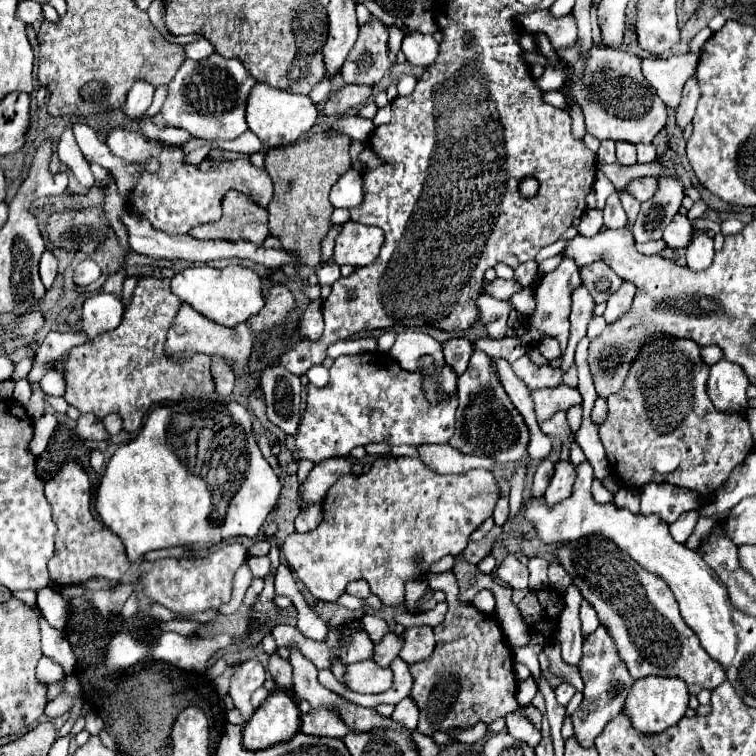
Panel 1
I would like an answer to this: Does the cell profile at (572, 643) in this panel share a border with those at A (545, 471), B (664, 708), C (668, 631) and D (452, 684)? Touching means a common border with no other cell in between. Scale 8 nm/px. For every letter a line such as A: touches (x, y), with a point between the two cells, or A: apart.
A: apart
B: apart
C: touches (578, 590)
D: apart

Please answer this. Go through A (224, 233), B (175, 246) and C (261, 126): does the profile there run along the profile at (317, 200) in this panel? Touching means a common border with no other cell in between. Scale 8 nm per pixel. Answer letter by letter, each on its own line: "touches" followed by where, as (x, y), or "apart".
A: touches (267, 222)
B: touches (292, 253)
C: touches (286, 145)

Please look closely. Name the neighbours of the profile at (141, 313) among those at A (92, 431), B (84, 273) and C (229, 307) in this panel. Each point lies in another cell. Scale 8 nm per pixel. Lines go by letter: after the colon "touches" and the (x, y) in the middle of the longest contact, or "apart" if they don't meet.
A: touches (92, 413)
B: apart
C: touches (172, 291)

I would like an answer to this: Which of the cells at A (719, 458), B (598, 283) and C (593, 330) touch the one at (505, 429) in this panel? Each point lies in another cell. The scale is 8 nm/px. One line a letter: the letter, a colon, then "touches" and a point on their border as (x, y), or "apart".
A: apart
B: apart
C: apart

